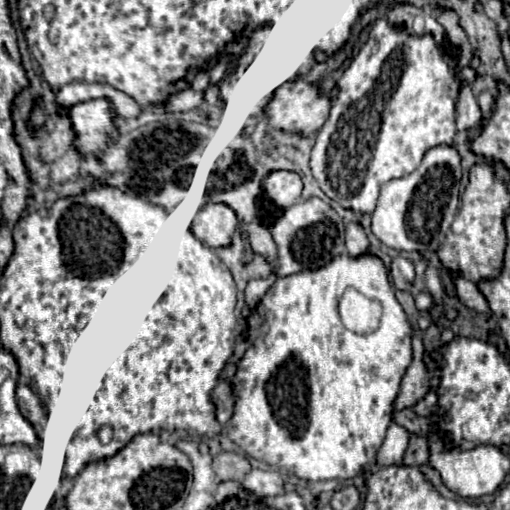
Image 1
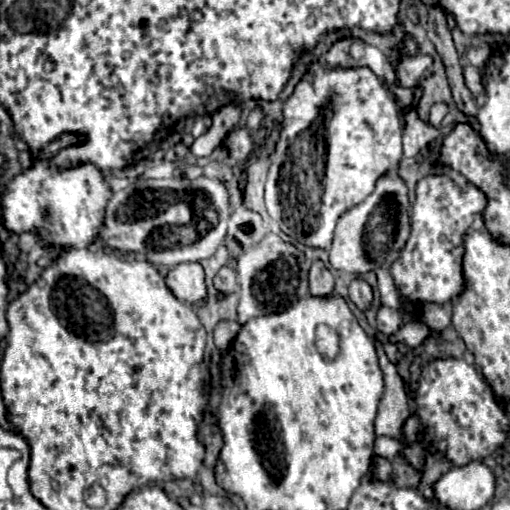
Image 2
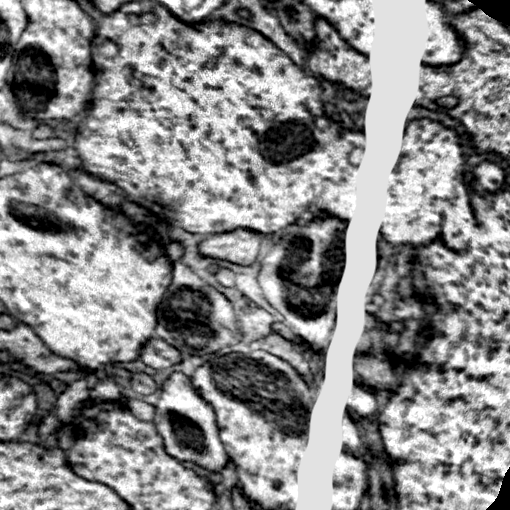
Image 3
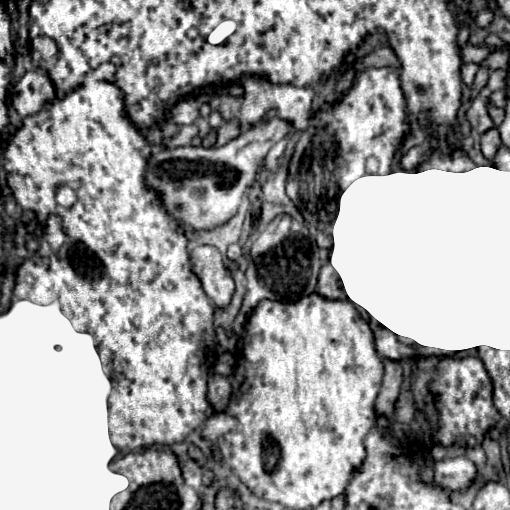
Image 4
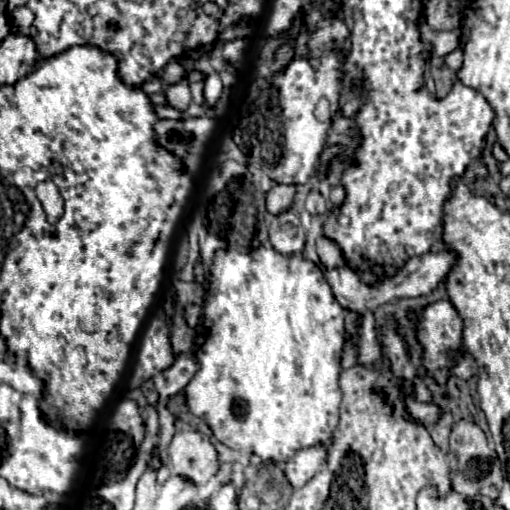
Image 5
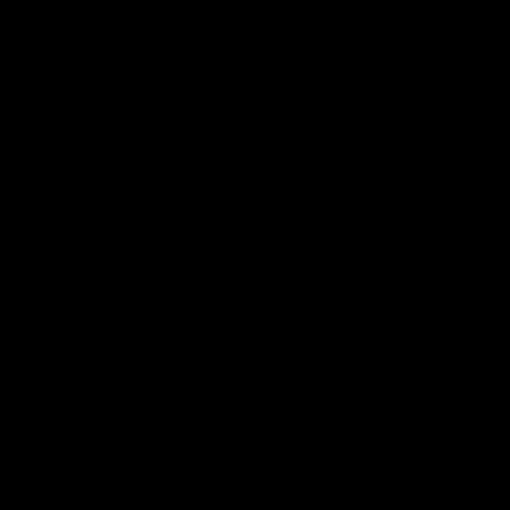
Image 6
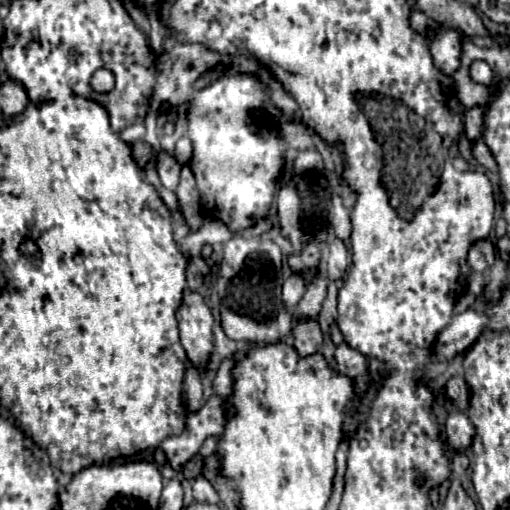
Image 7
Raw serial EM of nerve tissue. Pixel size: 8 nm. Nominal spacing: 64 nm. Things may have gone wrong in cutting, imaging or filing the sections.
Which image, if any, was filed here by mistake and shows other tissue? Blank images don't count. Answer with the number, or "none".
none

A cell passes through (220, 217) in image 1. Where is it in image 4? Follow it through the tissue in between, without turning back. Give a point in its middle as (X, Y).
(219, 286)

